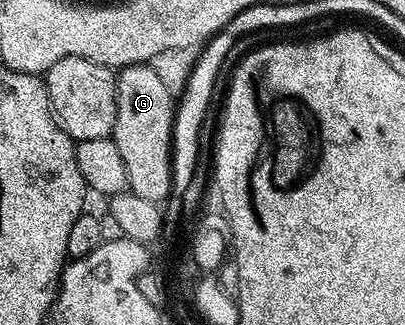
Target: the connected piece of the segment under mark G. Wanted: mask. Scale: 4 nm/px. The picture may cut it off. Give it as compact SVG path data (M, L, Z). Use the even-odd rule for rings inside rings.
M152 65L126 66L117 74L117 111L112 140L123 156L123 165L127 168L129 190L143 200L164 203L164 198L173 190L173 164L171 147L173 144L173 116L175 113L175 95L170 90L170 83L160 78Z

